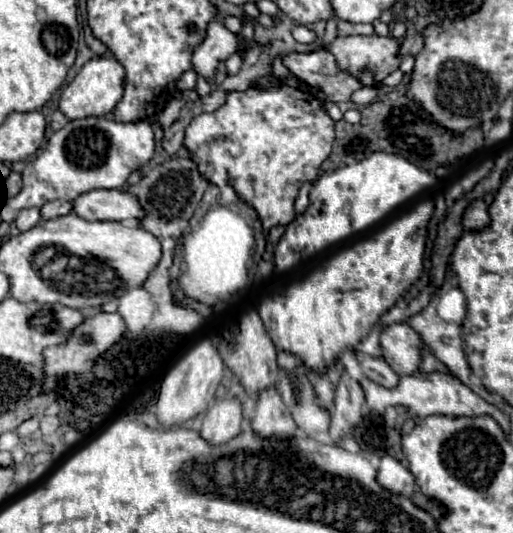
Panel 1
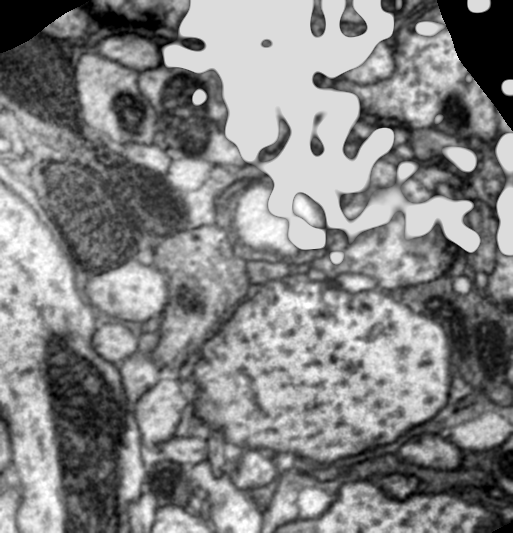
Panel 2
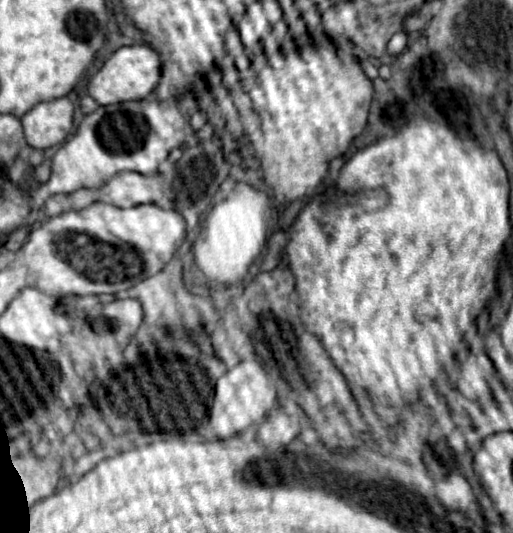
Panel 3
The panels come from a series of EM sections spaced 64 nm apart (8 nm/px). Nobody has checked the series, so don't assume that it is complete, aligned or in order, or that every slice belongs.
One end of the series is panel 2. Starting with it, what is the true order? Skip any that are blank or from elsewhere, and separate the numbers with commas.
2, 1, 3

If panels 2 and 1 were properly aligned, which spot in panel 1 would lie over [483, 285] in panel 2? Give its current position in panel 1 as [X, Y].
[362, 98]

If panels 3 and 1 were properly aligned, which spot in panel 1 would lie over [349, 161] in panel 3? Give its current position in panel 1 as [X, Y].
[315, 187]

